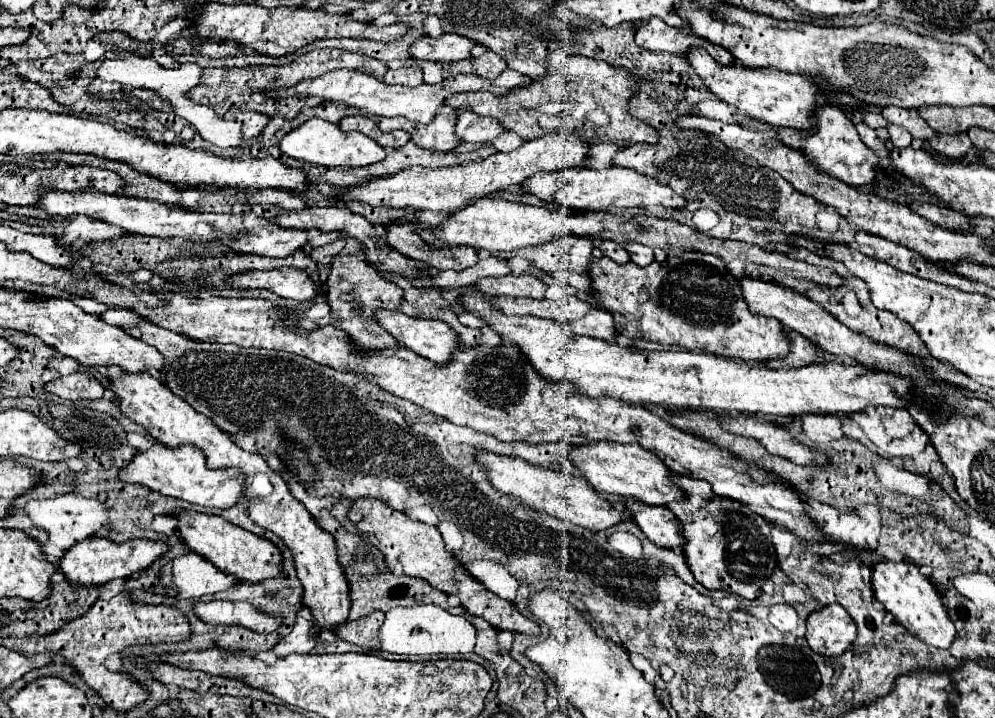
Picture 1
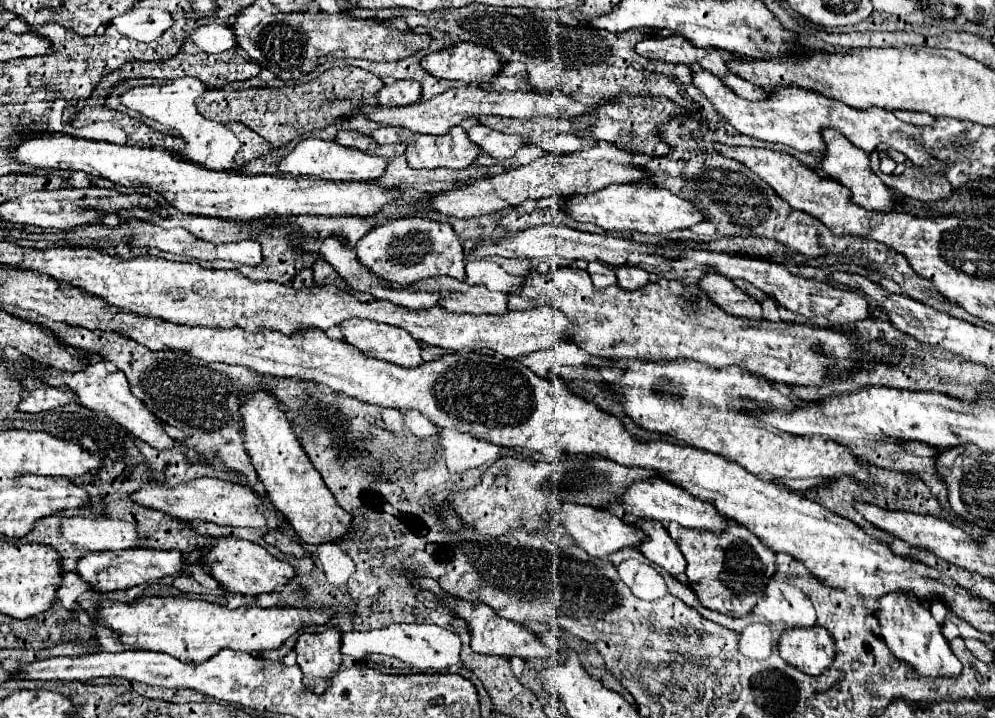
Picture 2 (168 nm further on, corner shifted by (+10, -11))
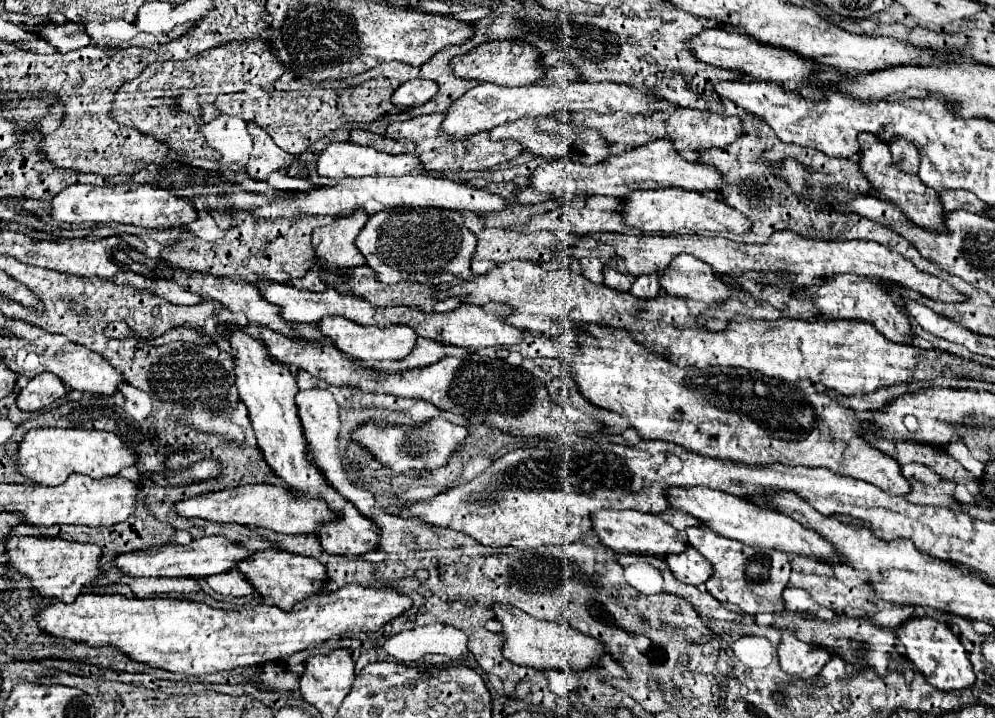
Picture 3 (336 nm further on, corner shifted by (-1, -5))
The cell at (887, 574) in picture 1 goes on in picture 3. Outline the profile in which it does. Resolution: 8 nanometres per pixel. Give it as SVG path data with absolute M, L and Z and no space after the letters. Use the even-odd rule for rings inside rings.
M911 617L901 627L897 627L895 635L907 649L907 659L915 663L919 671L927 675L927 681L941 689L941 691L955 691L955 689L967 689L975 683L973 665L967 657L967 651L963 649L959 637L947 627L947 623L941 623L931 617Z

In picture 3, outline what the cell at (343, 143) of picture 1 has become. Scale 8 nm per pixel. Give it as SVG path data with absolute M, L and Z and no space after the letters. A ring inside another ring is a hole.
M351 141L345 143L329 143L319 155L317 155L317 173L325 177L363 177L363 175L387 175L387 177L401 177L409 175L411 171L419 169L419 157L413 153L403 153L403 155L389 155L389 153L379 153L373 147L363 147Z

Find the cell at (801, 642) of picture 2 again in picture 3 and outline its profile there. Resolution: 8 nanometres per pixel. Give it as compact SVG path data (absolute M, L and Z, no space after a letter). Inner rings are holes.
M791 631L781 633L779 663L785 673L799 675L801 679L811 679L821 673L829 659L831 655L827 655L823 647L811 647L809 643L797 639L797 635L791 635Z

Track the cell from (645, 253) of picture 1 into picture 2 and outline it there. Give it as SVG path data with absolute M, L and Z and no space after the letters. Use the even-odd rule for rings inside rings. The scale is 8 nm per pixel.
M620 267L616 269L616 275L618 275L618 285L628 291L640 289L650 283L648 273L644 273L644 269L638 269L638 267Z

